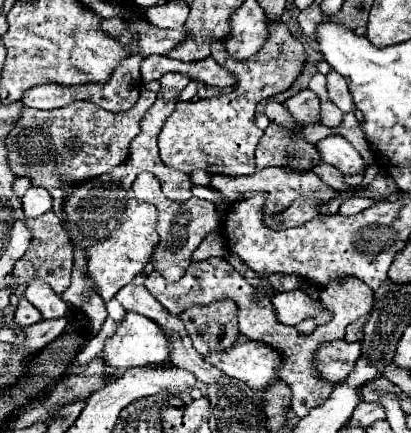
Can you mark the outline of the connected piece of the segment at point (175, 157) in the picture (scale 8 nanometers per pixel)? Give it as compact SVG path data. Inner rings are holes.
M268 20L270 36L262 46L258 56L250 56L250 60L230 60L226 52L222 52L222 40L212 40L212 56L218 64L228 68L238 76L238 84L232 92L226 92L212 106L214 108L198 108L198 102L178 102L176 110L164 122L164 128L158 136L160 158L166 166L182 170L190 174L192 170L204 170L208 174L228 174L228 176L246 176L256 172L254 150L262 136L262 130L254 124L256 104L268 96L280 94L288 90L294 80L300 76L306 52L298 38L294 38L288 26L282 20Z

